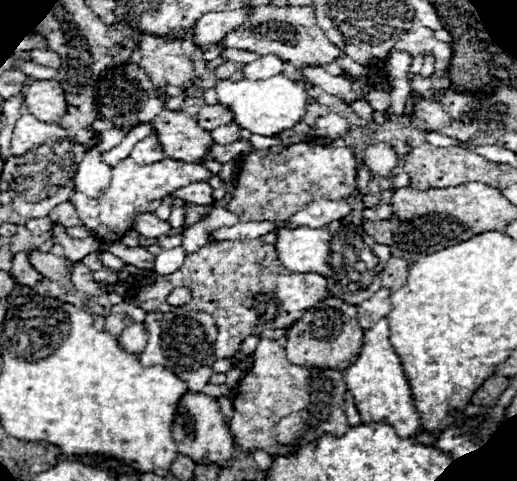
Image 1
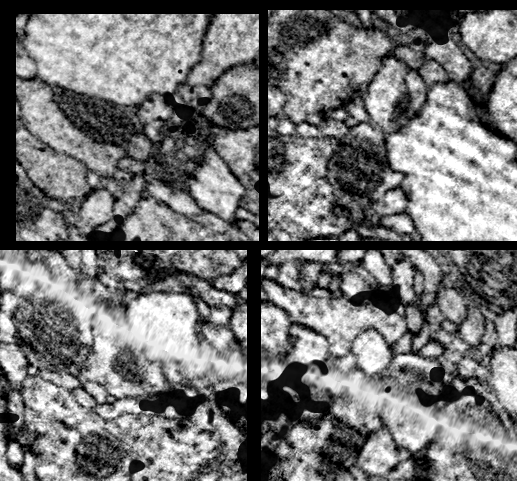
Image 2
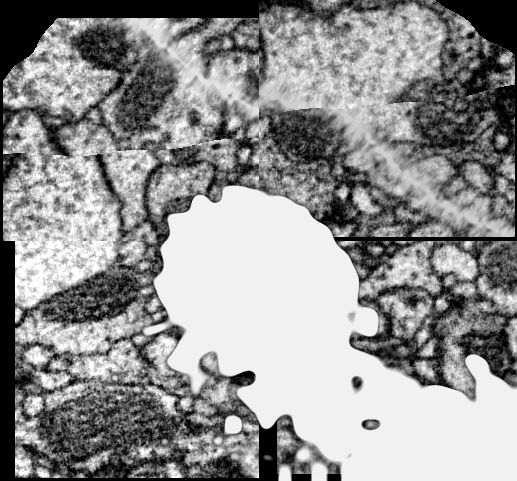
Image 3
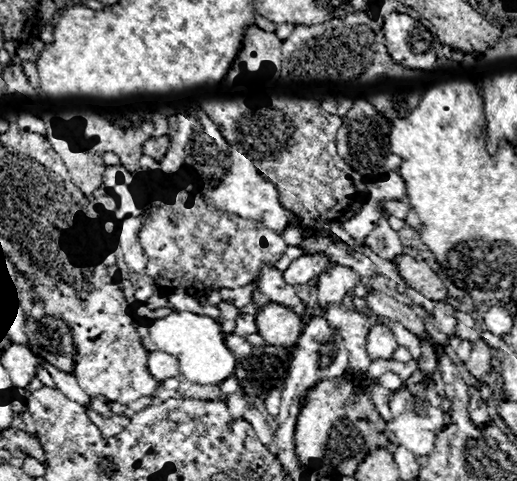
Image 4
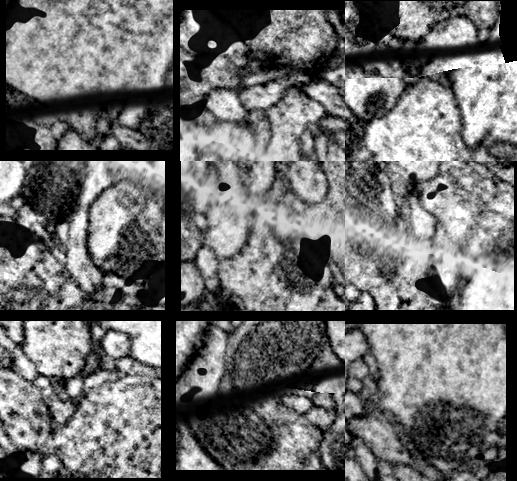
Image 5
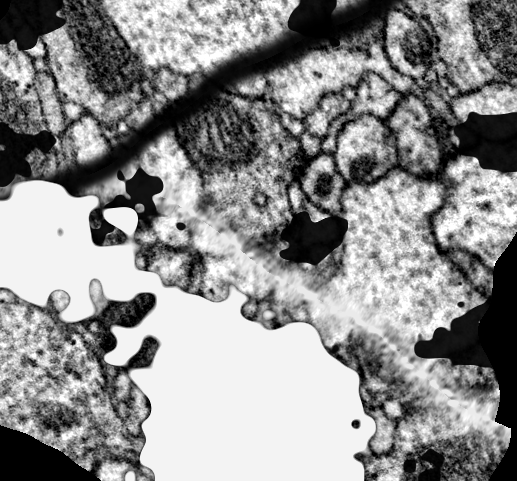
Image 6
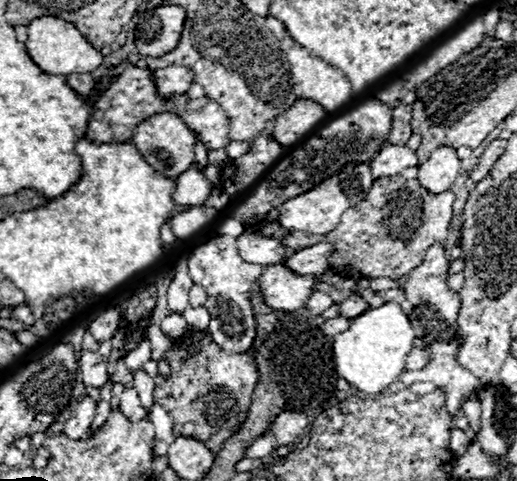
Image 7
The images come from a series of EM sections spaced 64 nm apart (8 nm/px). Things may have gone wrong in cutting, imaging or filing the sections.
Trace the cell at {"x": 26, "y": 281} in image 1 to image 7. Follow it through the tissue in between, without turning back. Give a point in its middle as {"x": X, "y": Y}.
{"x": 92, "y": 366}

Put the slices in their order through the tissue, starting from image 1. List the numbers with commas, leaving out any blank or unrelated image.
1, 2, 3, 4, 5, 6, 7

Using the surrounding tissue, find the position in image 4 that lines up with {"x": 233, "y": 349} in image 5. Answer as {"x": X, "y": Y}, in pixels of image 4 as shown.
{"x": 287, "y": 53}

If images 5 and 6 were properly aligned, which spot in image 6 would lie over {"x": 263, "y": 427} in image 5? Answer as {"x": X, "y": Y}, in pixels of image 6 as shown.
{"x": 251, "y": 137}

